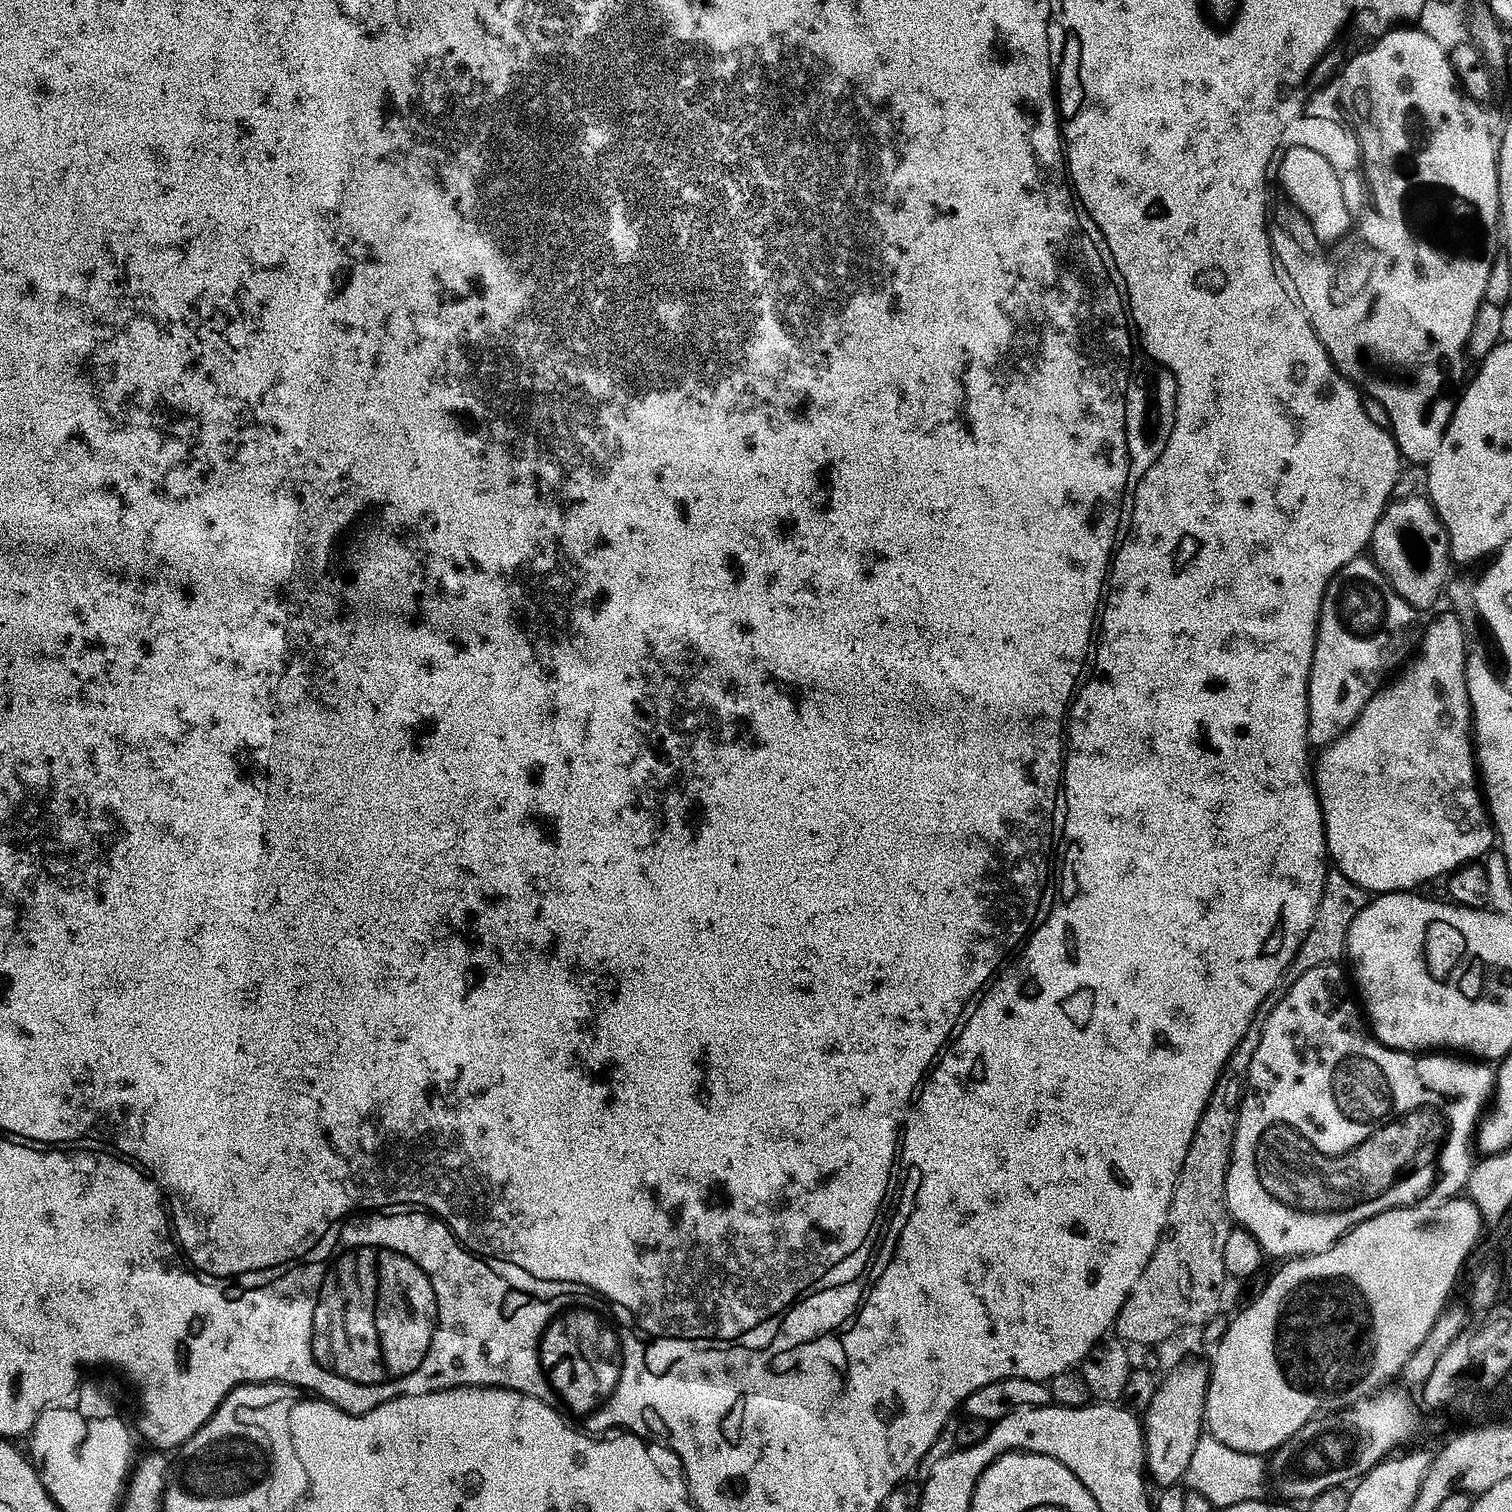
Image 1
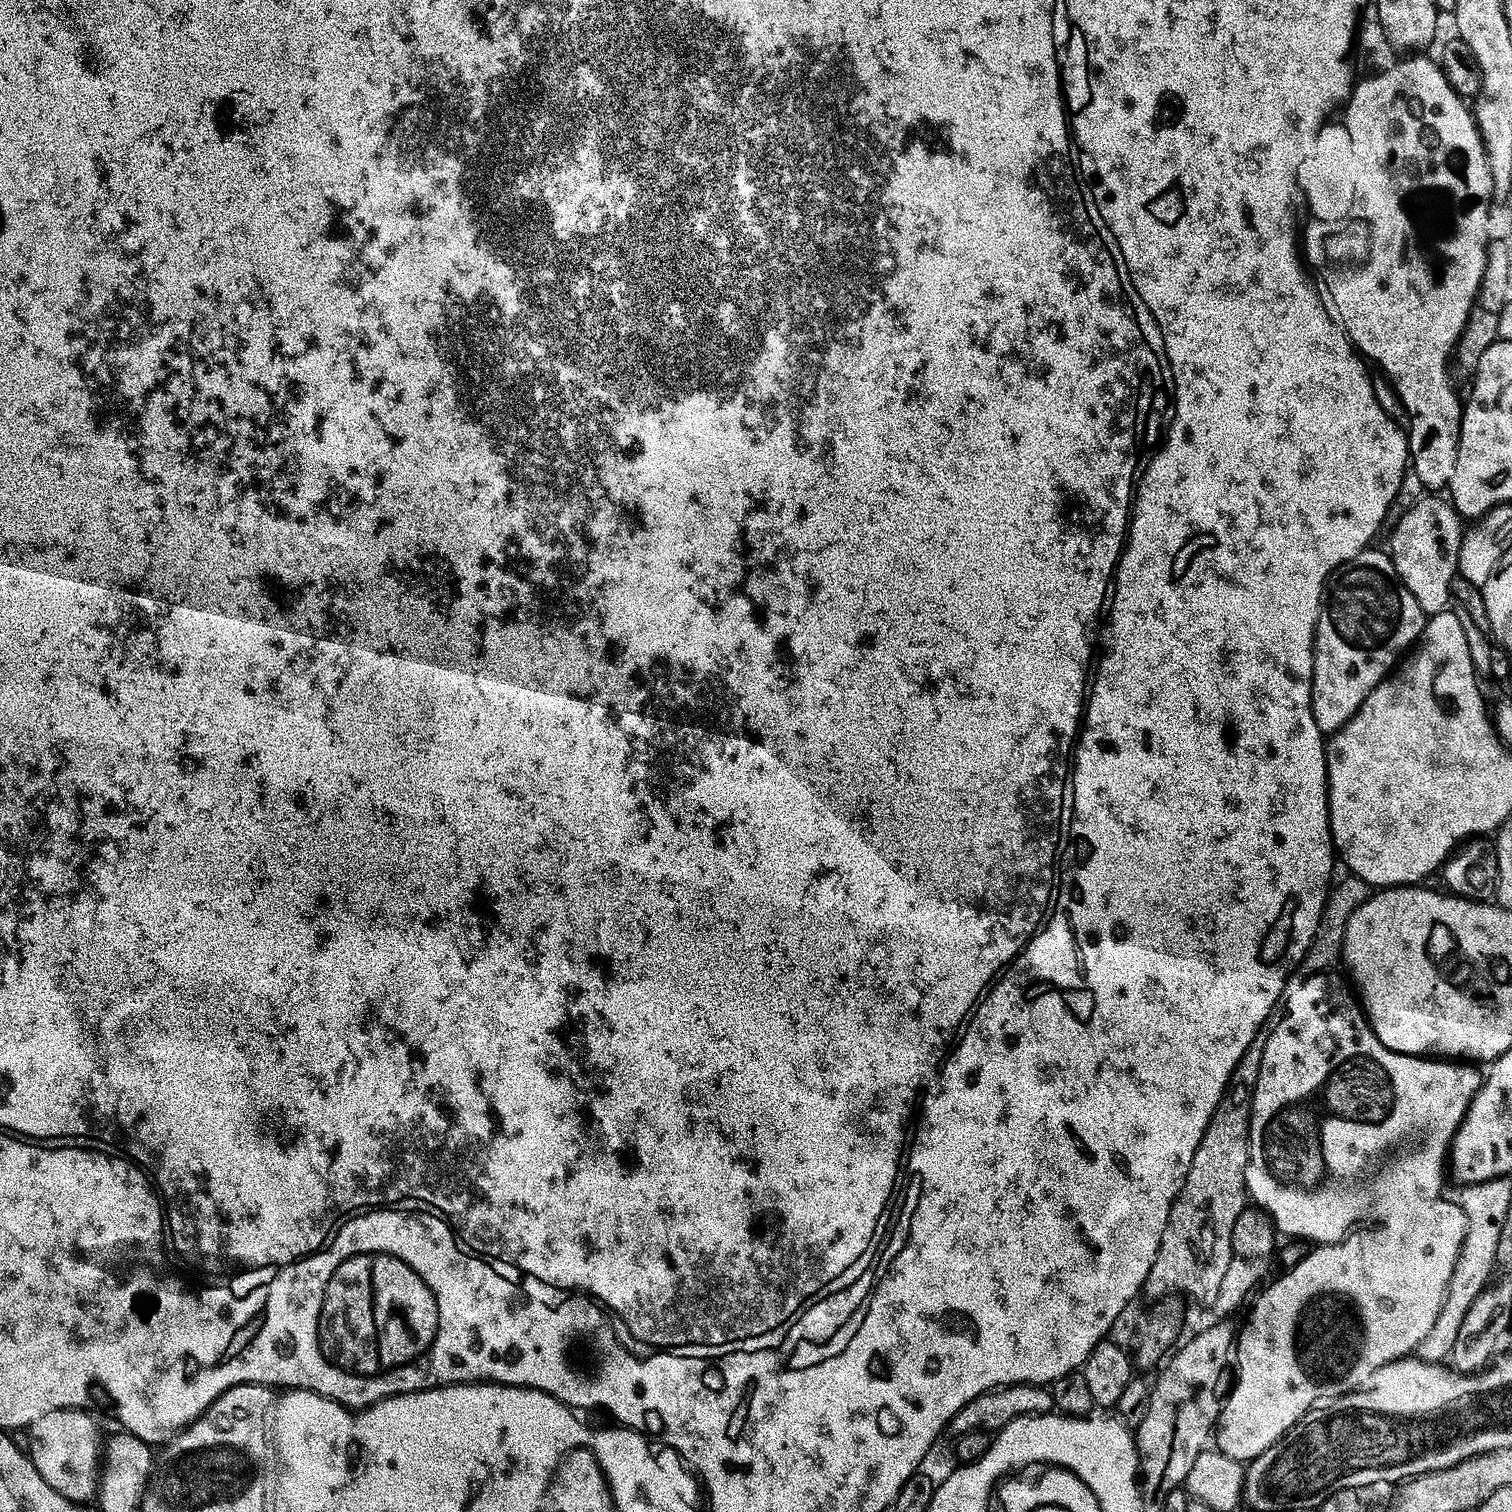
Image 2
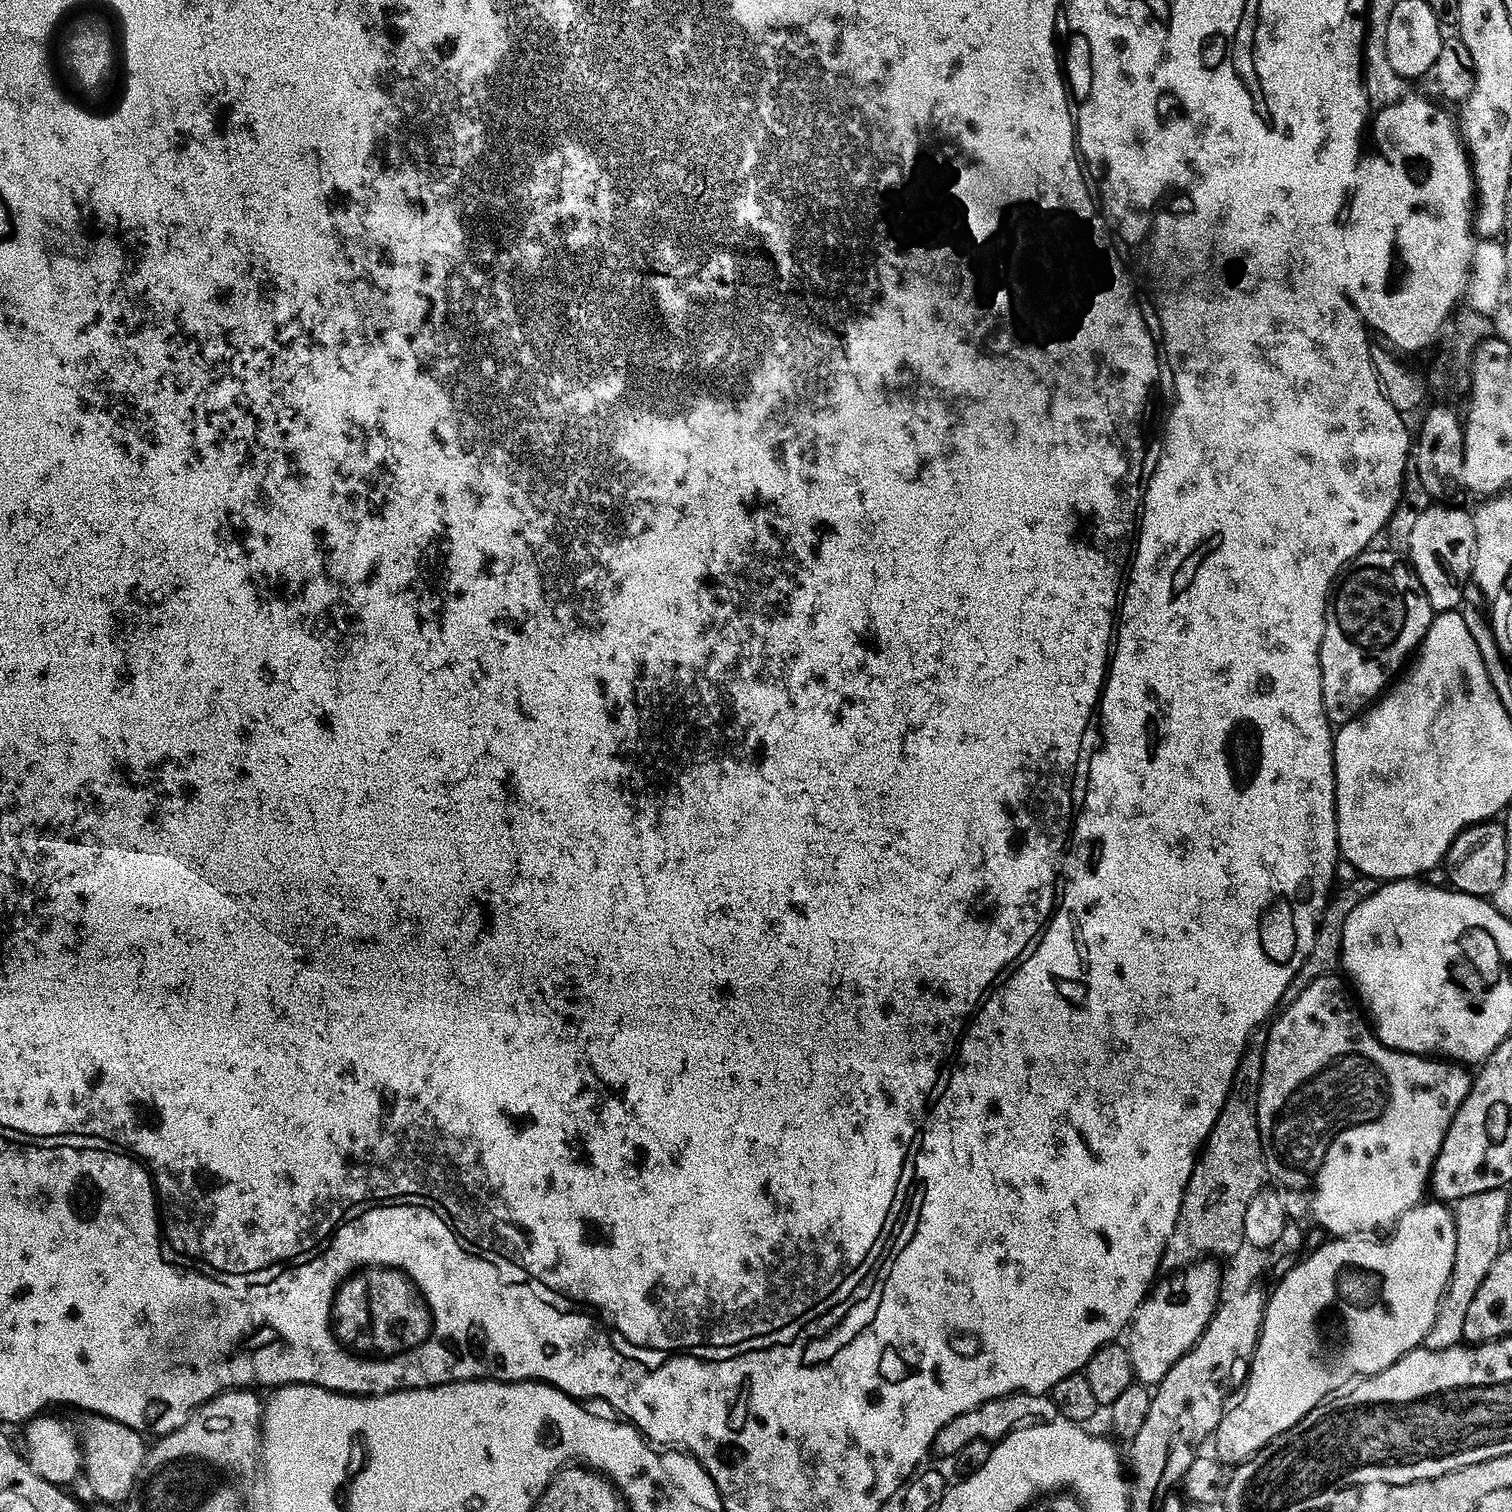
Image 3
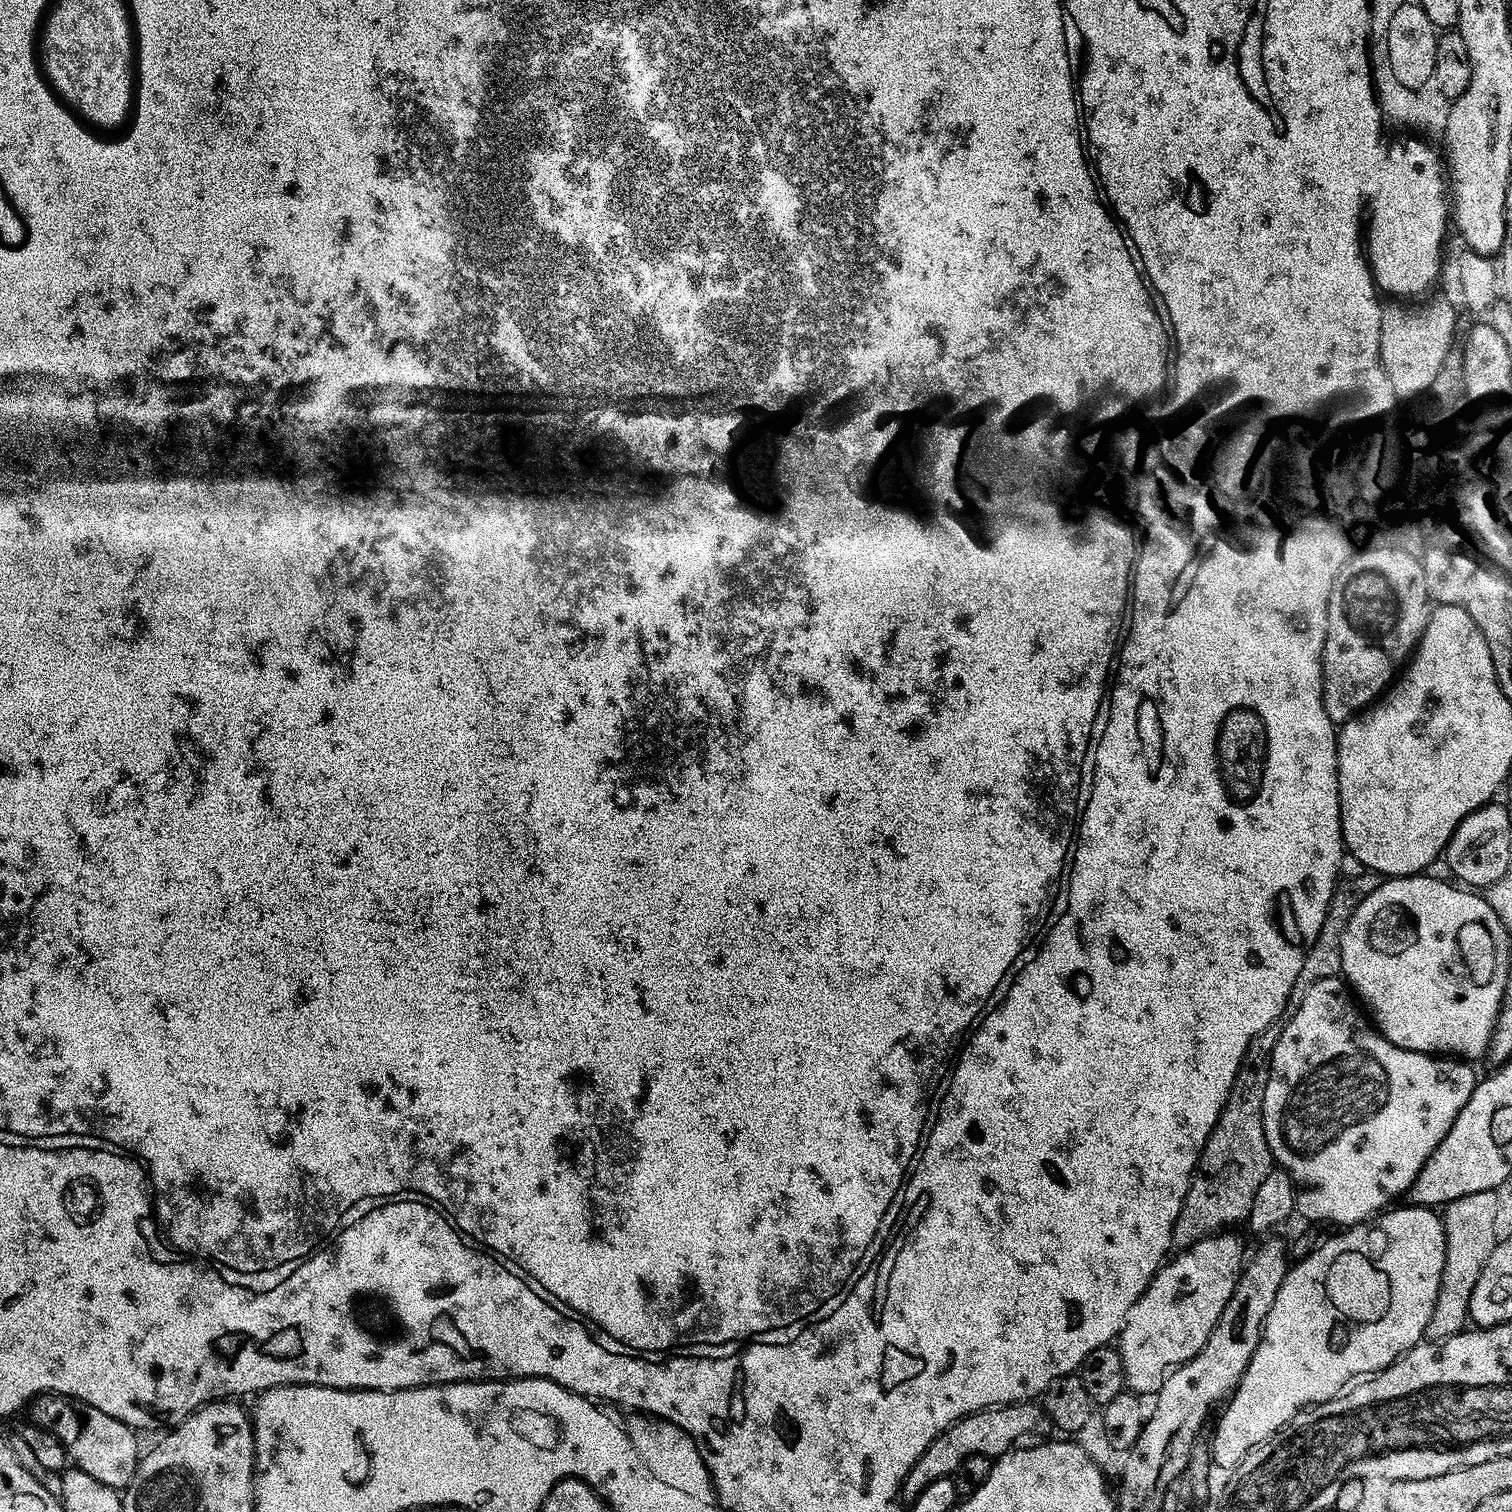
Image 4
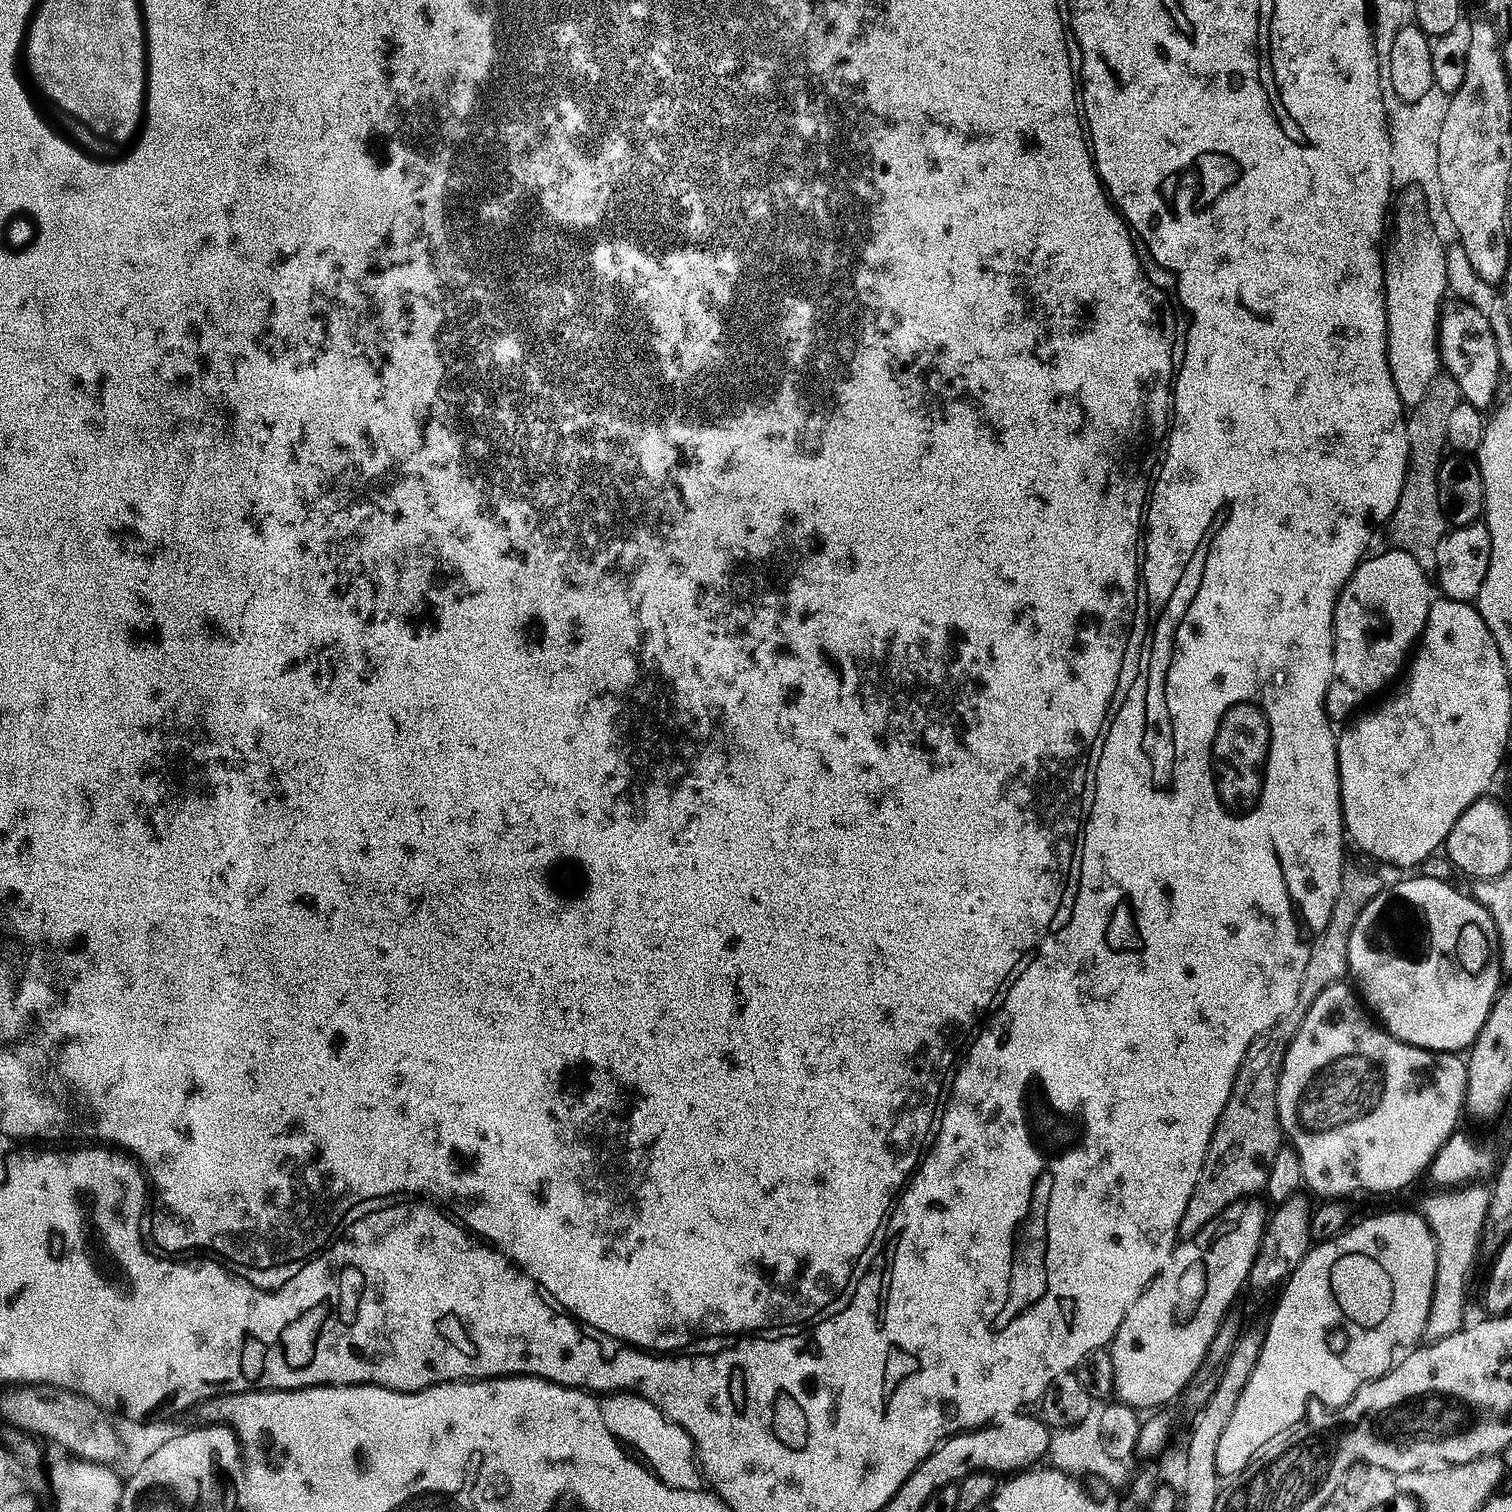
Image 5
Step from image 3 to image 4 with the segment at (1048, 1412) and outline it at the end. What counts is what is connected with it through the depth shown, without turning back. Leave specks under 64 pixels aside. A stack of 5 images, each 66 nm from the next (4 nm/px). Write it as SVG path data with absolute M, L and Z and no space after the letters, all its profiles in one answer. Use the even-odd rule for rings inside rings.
M1036 1402L987 1408L985 1412L975 1412L973 1416L967 1416L964 1420L959 1420L953 1428L945 1430L931 1444L926 1450L926 1454L908 1475L907 1482L902 1489L903 1497L907 1497L907 1501L915 1501L924 1490L936 1486L939 1480L954 1475L956 1471L959 1473L963 1469L964 1463L972 1456L999 1458L1025 1442L1036 1442L1041 1438L1051 1437L1048 1436L1051 1432L1054 1432L1052 1419Z

